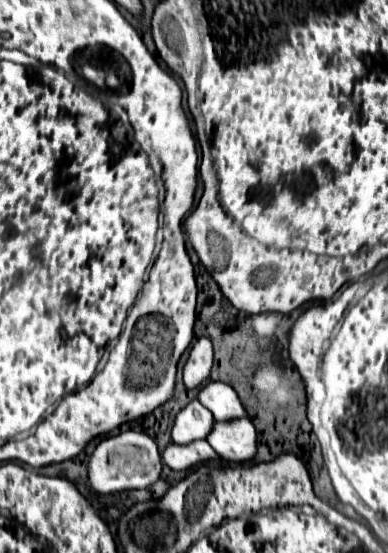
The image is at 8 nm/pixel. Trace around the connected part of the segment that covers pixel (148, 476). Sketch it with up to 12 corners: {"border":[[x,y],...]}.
{"border":[[148,434],[100,440],[88,458],[98,494],[150,488],[162,458]]}

